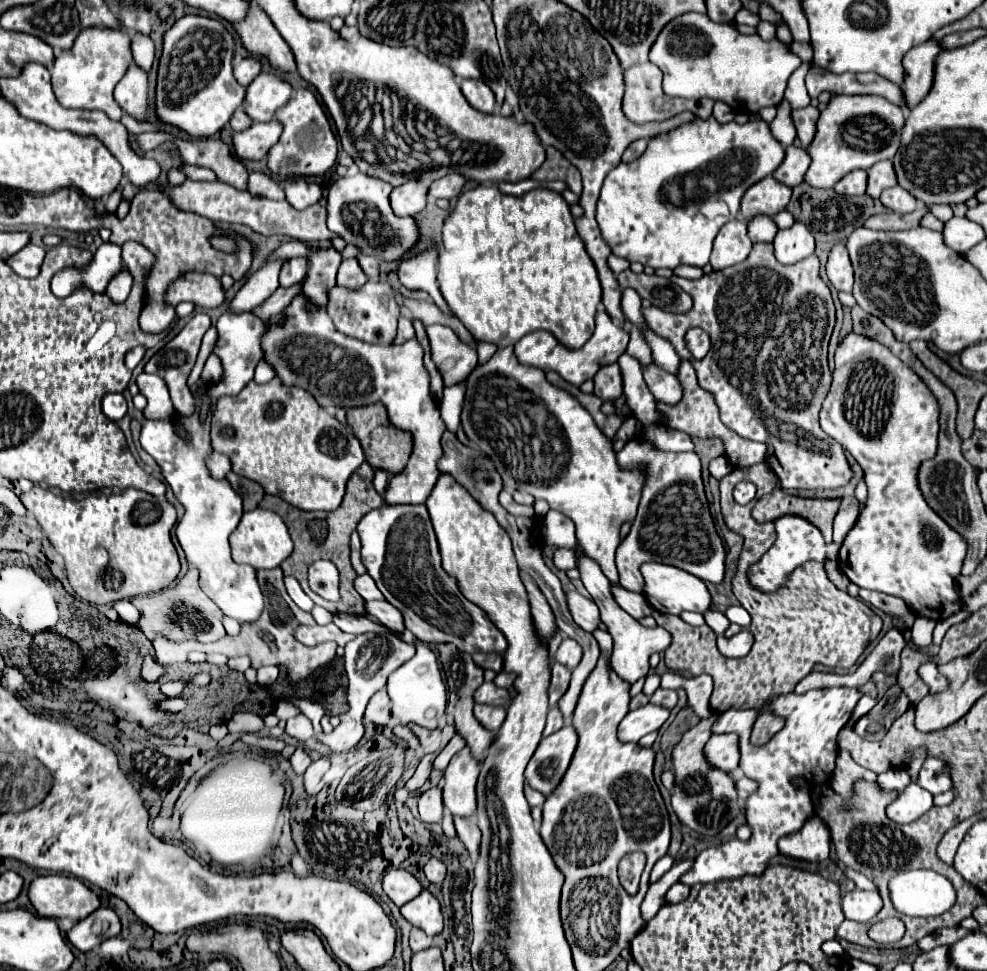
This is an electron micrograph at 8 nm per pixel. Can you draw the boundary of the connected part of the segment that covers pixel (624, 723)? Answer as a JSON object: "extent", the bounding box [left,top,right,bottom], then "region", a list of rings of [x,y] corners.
{"extent":[617,704,669,742],"region":[[[653,704],[631,710],[619,722],[617,738],[621,742],[637,742],[641,736],[645,736],[649,732],[657,732],[667,718],[669,718],[669,710],[665,710],[661,706],[653,706]]]}

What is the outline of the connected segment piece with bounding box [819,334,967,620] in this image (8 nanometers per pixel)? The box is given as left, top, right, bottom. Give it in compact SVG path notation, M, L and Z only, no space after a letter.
M853 334L841 342L833 370L833 384L829 396L823 402L819 422L821 428L859 462L865 472L869 496L863 514L857 518L855 526L843 540L843 546L839 550L839 566L859 588L897 596L915 616L925 616L931 620L943 620L963 608L963 600L955 584L967 552L965 538L927 506L917 488L919 464L927 458L933 458L937 452L937 418L937 400L929 388L885 346Z

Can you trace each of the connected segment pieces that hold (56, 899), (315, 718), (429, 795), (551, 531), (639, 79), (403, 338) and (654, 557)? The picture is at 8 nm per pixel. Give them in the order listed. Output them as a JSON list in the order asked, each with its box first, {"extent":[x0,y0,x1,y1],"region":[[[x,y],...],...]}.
[{"extent":[29,876,101,922],"region":[[[39,876],[29,886],[29,900],[43,918],[71,918],[75,922],[93,914],[101,902],[77,878]]]},{"extent":[287,699,325,734],"region":[[[287,699],[288,701],[297,704],[299,708],[301,708],[301,712],[311,720],[311,724],[313,724],[313,730],[315,730],[315,734],[319,734],[321,732],[321,718],[323,718],[323,714],[325,714],[325,710],[323,710],[323,706],[319,704],[319,702],[311,702],[309,699]]]},{"extent":[419,788,443,822],"region":[[[429,788],[419,796],[419,820],[421,822],[441,822],[443,818],[443,800],[441,788]]]},{"extent":[543,510,577,548],"region":[[[549,510],[543,520],[545,520],[545,542],[549,546],[557,544],[559,548],[577,548],[575,526],[565,514]]]},{"extent":[623,62,713,122],"region":[[[647,62],[647,64],[637,64],[629,70],[625,70],[625,98],[623,98],[623,112],[629,120],[633,122],[649,122],[649,120],[665,120],[665,118],[671,118],[683,110],[691,110],[695,116],[701,116],[701,118],[707,118],[711,116],[711,110],[713,110],[713,100],[709,98],[701,98],[701,100],[685,100],[685,98],[675,98],[675,96],[667,96],[663,90],[661,90],[661,78],[663,78],[663,72]]]},{"extent":[393,316,415,344],"region":[[[401,316],[401,320],[399,320],[399,332],[397,332],[397,338],[395,338],[393,344],[403,344],[403,342],[407,342],[411,338],[415,338],[413,322],[407,316]]]},{"extent":[617,440,725,592],"region":[[[629,440],[625,448],[617,454],[617,462],[623,470],[639,470],[643,468],[645,472],[645,490],[641,490],[641,502],[637,516],[631,524],[629,534],[621,540],[617,548],[617,568],[621,576],[621,586],[627,590],[641,592],[643,590],[643,578],[639,574],[639,566],[643,562],[663,562],[677,566],[705,582],[721,582],[723,580],[723,560],[725,560],[725,548],[721,544],[721,538],[715,532],[711,514],[709,514],[709,504],[703,492],[703,482],[701,482],[701,462],[695,452],[657,452],[653,450],[645,440]]]}]

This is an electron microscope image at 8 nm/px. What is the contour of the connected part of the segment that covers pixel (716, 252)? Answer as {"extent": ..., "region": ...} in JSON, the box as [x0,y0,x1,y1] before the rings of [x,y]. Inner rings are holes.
{"extent":[711,220,751,270],"region":[[[731,220],[719,230],[713,242],[711,266],[713,270],[723,270],[727,266],[743,262],[749,256],[749,252],[751,240],[747,236],[747,224],[741,220]]]}

